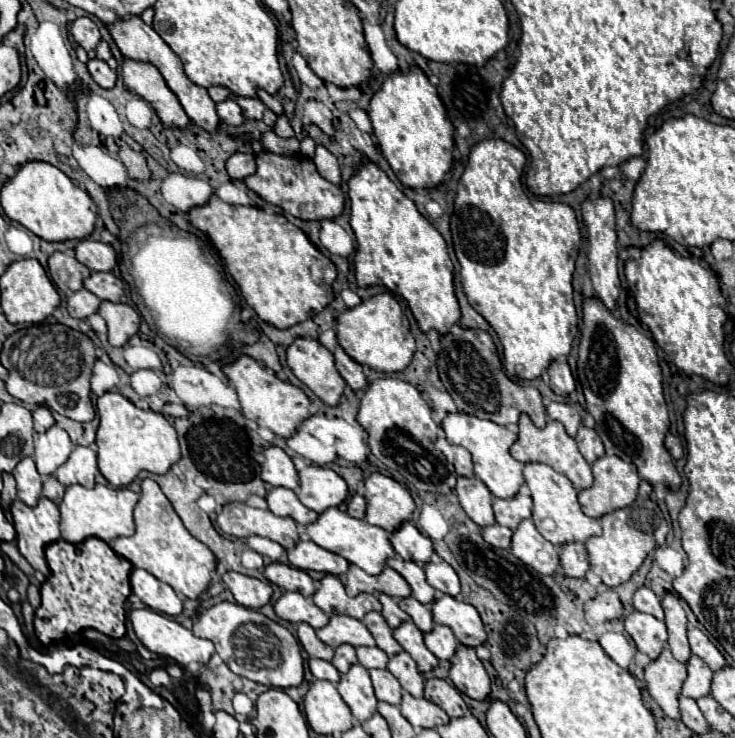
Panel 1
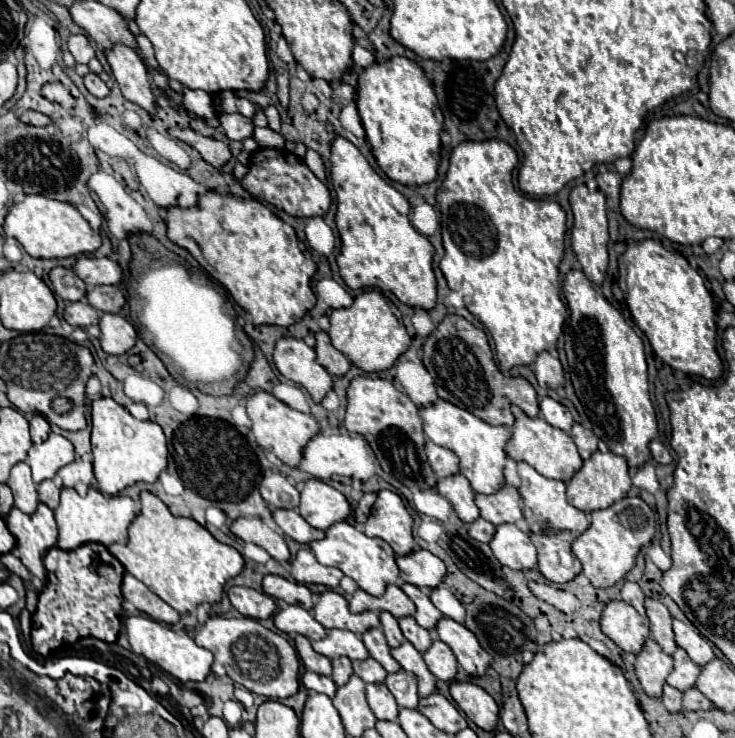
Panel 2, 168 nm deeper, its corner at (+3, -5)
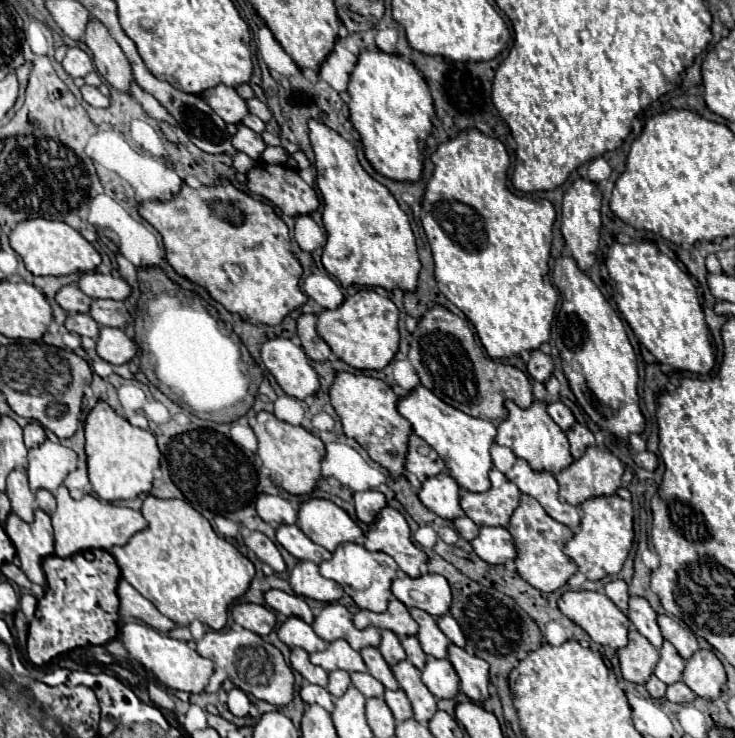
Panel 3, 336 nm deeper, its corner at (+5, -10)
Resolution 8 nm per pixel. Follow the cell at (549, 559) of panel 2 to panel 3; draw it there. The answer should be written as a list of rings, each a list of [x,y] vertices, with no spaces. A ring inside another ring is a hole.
[[[526,494],[520,496],[520,504],[512,514],[508,530],[514,536],[518,548],[518,558],[516,558],[518,574],[540,592],[560,590],[568,582],[568,578],[576,572],[574,560],[562,552],[562,546],[574,536],[574,532],[568,526],[550,518],[534,498]]]

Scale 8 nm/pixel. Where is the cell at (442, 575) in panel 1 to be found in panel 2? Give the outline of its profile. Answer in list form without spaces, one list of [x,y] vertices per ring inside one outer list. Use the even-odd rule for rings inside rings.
[[[442,583],[440,587],[436,587],[436,589],[432,589],[432,591],[428,593],[428,597],[430,597],[430,601],[432,601],[446,617],[454,619],[456,623],[464,623],[466,611],[464,611],[464,607],[460,605],[460,601],[446,589],[444,583]]]

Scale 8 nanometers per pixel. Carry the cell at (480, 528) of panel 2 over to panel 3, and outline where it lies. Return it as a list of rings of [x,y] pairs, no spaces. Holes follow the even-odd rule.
[[[458,518],[454,520],[456,530],[466,538],[466,540],[474,540],[480,534],[480,526],[476,526],[470,518]]]

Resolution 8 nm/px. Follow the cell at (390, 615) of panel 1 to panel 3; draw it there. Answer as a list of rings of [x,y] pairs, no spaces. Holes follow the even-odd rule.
[[[380,630],[380,634],[382,634],[382,642],[380,642],[378,650],[386,658],[386,662],[392,666],[392,664],[404,660],[406,658],[406,652],[402,650],[398,636],[392,630]]]

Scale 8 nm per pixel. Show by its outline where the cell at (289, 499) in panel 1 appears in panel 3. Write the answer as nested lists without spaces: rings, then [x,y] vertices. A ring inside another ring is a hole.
[[[282,524],[276,530],[276,540],[298,560],[312,560],[320,564],[330,558],[330,552],[318,544],[314,544],[296,524]]]

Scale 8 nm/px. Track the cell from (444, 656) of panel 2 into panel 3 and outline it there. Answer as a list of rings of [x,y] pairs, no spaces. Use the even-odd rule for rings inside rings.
[[[428,658],[422,668],[422,682],[436,698],[454,698],[460,686],[460,678],[446,658]]]

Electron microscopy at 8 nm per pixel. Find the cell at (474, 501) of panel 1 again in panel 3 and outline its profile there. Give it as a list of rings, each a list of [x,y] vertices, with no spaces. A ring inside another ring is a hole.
[[[446,472],[428,478],[422,484],[418,496],[424,502],[424,506],[428,506],[432,512],[436,512],[442,518],[456,520],[466,516],[464,510],[460,508],[460,486]]]

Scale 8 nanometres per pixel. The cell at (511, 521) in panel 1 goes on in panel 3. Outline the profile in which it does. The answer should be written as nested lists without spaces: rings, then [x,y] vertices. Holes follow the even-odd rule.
[[[496,468],[490,472],[490,482],[492,486],[488,492],[464,494],[460,506],[478,526],[508,526],[512,512],[520,502],[520,490]]]

